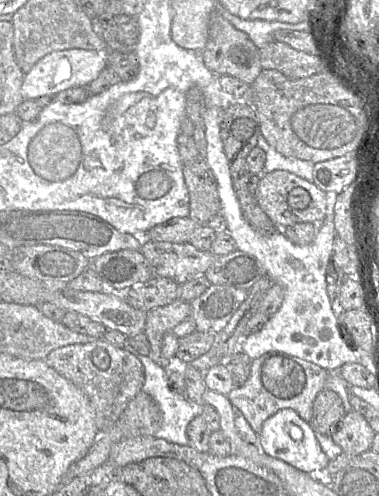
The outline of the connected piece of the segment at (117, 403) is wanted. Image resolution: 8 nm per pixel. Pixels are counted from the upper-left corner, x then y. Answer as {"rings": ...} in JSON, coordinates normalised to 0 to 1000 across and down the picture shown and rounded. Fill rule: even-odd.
{"rings":[[[274,683],[145,704],[116,728],[230,798],[251,829],[259,869],[306,857],[322,831],[375,786],[383,770],[380,740],[369,726],[332,704],[306,702]]]}

